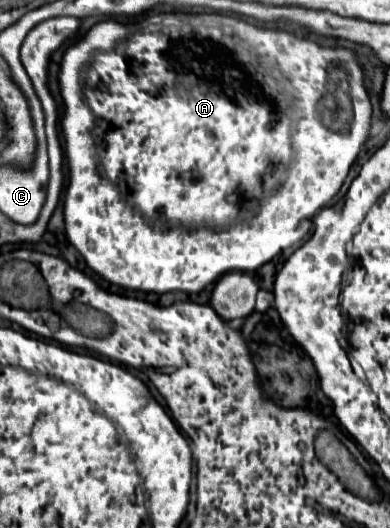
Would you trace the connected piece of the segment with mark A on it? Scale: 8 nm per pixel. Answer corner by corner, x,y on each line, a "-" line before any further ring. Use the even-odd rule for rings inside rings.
110,18
106,21
99,22
97,26
93,26
79,42
75,42
67,52
65,52
65,56
63,56
63,62
61,62
61,74
59,74
59,84
61,84
61,96
63,96
63,104
65,104
65,114
63,114
63,122
61,122
61,126
63,126
63,136
65,136
65,150
67,150
67,160
69,160
69,186
67,186
67,190
65,190
65,230
67,230
67,238
69,238
69,242
79,250
79,254
85,258
85,262
89,264
89,268
95,272
95,274
99,274
103,280
107,280
109,284
115,284
115,286
119,286
119,288
125,288
125,290
145,290
145,292
153,292
155,290
155,282
153,280
179,280
179,290
183,290
183,292
199,292
199,290
203,290
207,284
211,284
217,276
221,276
221,274
227,274
227,272
231,272
231,270
235,270
235,272
249,272
249,270
257,270
257,268
261,268
265,262
269,262
273,256
277,256
281,250
285,250
285,248
289,248
289,246
293,246
295,242
299,242
307,232
309,232
309,228
311,228
311,222
313,222
313,216
317,214
317,210
326,206
339,192
341,188
341,184
343,184
343,180
345,180
345,176
347,176
347,172
349,172
349,168
351,168
351,164
355,162
355,158
357,158
357,154
359,154
359,150
361,150
361,144
367,140
367,136
369,136
369,126
371,126
371,102
369,102
369,96
367,96
367,90
365,90
365,86
363,86
363,68
361,68
361,64
355,60
355,56
349,52
349,50
345,50
345,48
325,48
325,46
317,46
315,42
311,42
311,40
305,40
305,38
297,38
297,36
293,36
293,34
289,34
289,32
283,32
283,30
263,30
263,28
255,28
255,26
251,26
251,24
245,24
245,22
241,22
241,20
233,20
231,18
231,24
229,24
229,28
233,30
233,36
231,34
227,34
223,28
219,28
219,26
203,26
203,24
187,24
187,26
183,26
181,28
181,32
179,34
165,34
165,32
161,32
161,34
151,34
151,32
135,32
135,34
131,34
129,36
129,23
122,23
113,18
-
257,56
261,58
261,62
265,62
265,64
269,64
269,66
275,66
275,68
279,68
281,72
283,72
283,76
291,82
291,88
293,88
293,96
299,100
299,108
301,108
301,118
299,118
299,122
297,122
297,126
295,126
295,130
293,130
293,134
291,134
291,128
289,128
289,120
287,118
283,118
283,108
281,108
281,104
279,104
279,100
281,100
281,94
279,94
279,90
277,88
273,88
269,82
265,82
263,80
263,70
261,70
261,66
259,64
255,64
255,60
257,60
-
83,74
85,74
85,88
83,88
83,92
85,92
85,98
81,96
81,78
83,78
-
96,118
103,118
103,120
109,120
109,122
117,122
117,126
109,126
109,130
105,132
105,136
103,136
103,150
99,150
99,158
97,158
96,149
94,146
95,138
92,135
92,130
96,127
-
99,160
99,164
101,164
101,172
103,174
99,174
96,171
96,165
-
281,180
285,180
279,188
277,188
277,192
273,194
273,196
269,196
269,198
265,198
265,200
261,200
261,212
253,218
253,220
241,220
241,222
233,222
233,220
237,220
239,218
239,206
237,206
237,202
239,202
239,194
241,192
247,192
249,188
253,188
253,190
265,190
265,186
269,184
269,192
273,190
273,186
275,184
279,184
-
114,184
121,184
121,190
125,190
127,192
127,199
123,197
118,197
120,195
120,190
-
137,210
163,210
163,216
173,224
173,226
209,226
209,228
219,228
219,226
225,226
227,222
233,222
233,228
225,228
225,230
207,230
207,228
201,228
201,230
195,230
195,232
189,232
187,228
173,228
173,230
169,230
169,228
159,228
159,226
153,226
149,220
145,220
-
269,218
273,218
275,222
273,224
267,224
267,220

